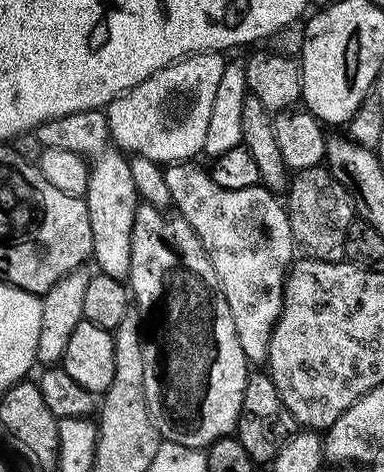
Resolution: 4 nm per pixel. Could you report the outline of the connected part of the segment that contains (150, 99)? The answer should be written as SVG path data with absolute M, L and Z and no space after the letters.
M220 52L184 56L112 100L104 113L109 119L113 143L126 154L151 158L162 166L200 157L207 142L211 105L215 103L219 78L223 78L226 63L226 57Z

